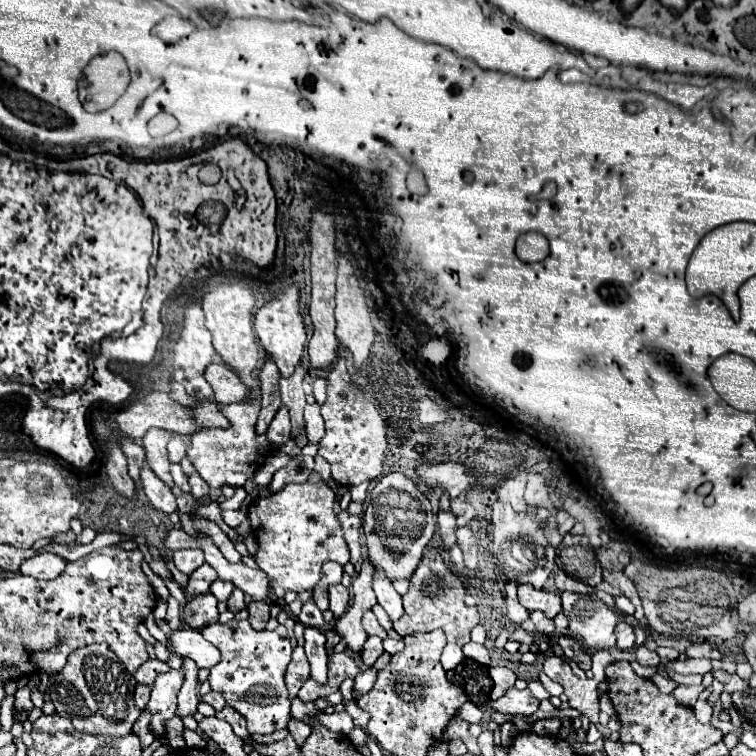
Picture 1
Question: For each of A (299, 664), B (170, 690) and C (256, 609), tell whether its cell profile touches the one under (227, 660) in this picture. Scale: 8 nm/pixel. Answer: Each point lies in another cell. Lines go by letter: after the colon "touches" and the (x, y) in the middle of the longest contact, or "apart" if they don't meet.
A: touches (284, 674)
B: apart
C: touches (253, 627)

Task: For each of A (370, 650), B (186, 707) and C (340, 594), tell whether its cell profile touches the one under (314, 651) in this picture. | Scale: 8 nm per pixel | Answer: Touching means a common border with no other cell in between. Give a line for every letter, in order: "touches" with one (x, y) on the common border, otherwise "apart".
A: apart
B: apart
C: apart

